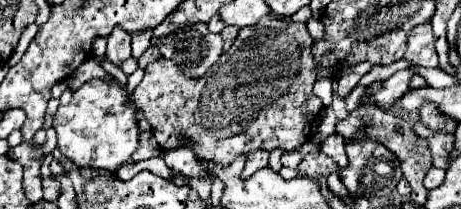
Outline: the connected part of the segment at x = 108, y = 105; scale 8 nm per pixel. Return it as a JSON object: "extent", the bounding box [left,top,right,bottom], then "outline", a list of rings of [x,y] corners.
{"extent":[54,79,140,171],"outline":[[[90,79],[74,91],[68,105],[60,105],[54,115],[54,129],[58,133],[58,147],[64,157],[80,167],[102,167],[116,171],[140,147],[138,107],[134,107],[130,93],[118,79]]]}

